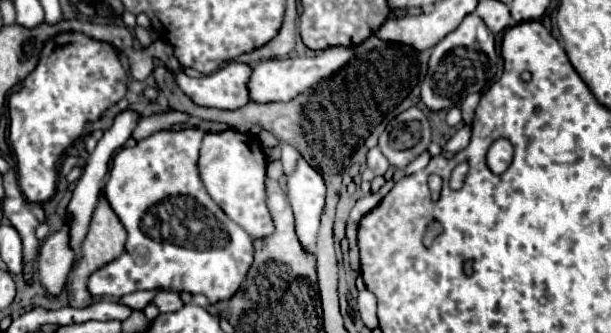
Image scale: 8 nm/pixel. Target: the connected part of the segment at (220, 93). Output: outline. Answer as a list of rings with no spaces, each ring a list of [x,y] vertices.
[[[232,61],[230,65],[198,79],[188,77],[186,73],[178,73],[176,83],[200,107],[238,109],[240,105],[248,103],[248,77],[250,67]]]

